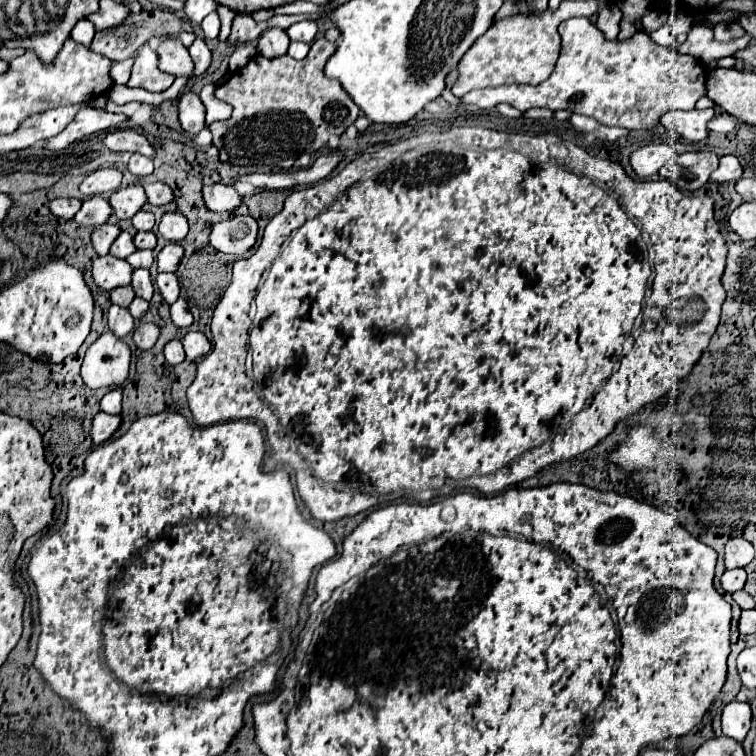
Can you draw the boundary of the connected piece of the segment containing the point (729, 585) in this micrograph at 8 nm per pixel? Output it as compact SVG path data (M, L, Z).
M731 569L721 575L721 587L725 593L735 593L735 591L743 589L745 579L747 579L745 569Z

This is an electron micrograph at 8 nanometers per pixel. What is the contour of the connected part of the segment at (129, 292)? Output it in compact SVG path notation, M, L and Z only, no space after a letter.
M127 285L127 287L117 287L111 291L111 303L119 305L119 307L129 307L129 303L133 301L135 293L133 289Z

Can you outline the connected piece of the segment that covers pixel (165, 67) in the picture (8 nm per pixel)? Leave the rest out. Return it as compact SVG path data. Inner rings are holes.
M163 37L157 45L159 55L159 69L163 73L175 75L175 77L191 77L193 75L193 63L189 57L187 47L177 37Z

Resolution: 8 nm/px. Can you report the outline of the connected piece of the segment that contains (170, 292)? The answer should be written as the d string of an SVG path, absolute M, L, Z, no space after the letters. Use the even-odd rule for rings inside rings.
M159 273L157 279L155 279L155 283L157 283L163 299L165 299L169 305L175 303L175 299L179 297L179 281L177 281L175 273Z

